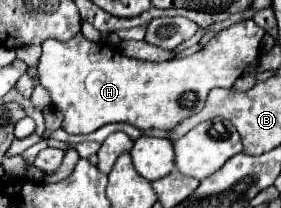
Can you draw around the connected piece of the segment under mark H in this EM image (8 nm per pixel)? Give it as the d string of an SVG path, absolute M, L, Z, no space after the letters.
M243 20L239 24L229 26L227 30L221 30L197 54L191 54L185 58L173 58L169 62L145 62L145 60L129 58L121 52L113 54L107 44L101 44L101 42L95 44L79 32L67 42L45 40L41 44L43 52L41 52L41 58L37 64L39 82L43 88L49 90L53 104L63 112L65 120L63 120L61 128L67 130L69 134L89 134L111 122L129 122L129 124L137 126L139 130L151 130L151 128L173 130L181 120L203 110L207 94L213 86L229 88L235 84L237 78L243 76L243 70L249 64L253 64L261 54L259 46L261 46L263 34L265 32L253 20Z

